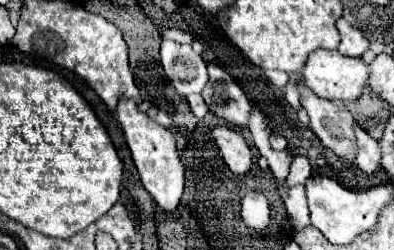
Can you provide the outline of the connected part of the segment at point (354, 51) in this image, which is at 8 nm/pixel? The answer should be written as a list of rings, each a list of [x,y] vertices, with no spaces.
[[[340,18],[336,22],[336,28],[342,36],[342,42],[338,46],[340,54],[344,54],[344,56],[362,56],[368,50],[368,38],[358,28],[348,24],[344,18]]]

